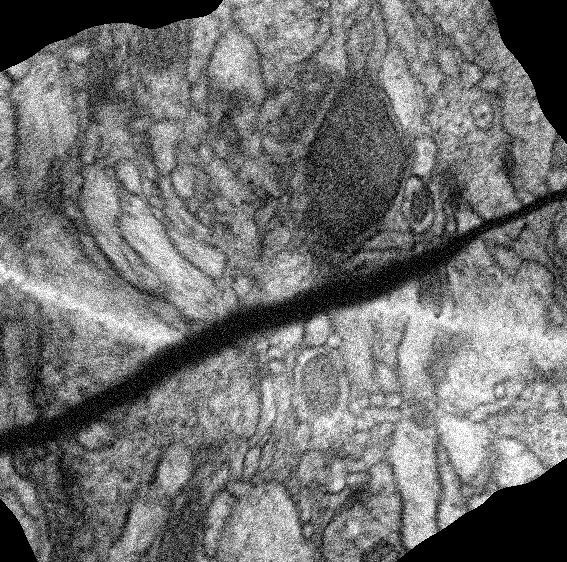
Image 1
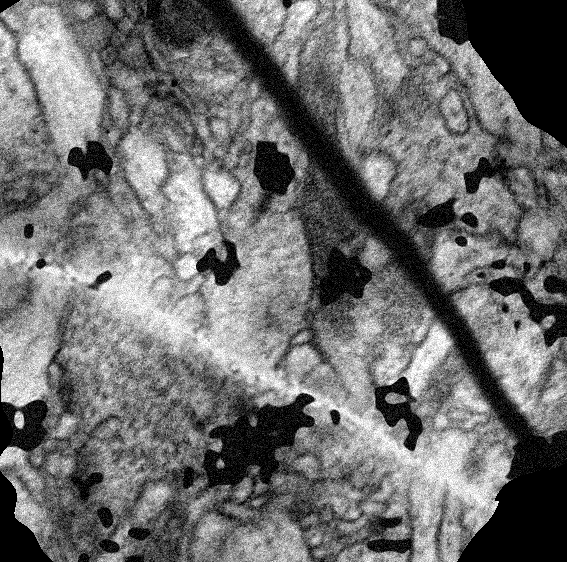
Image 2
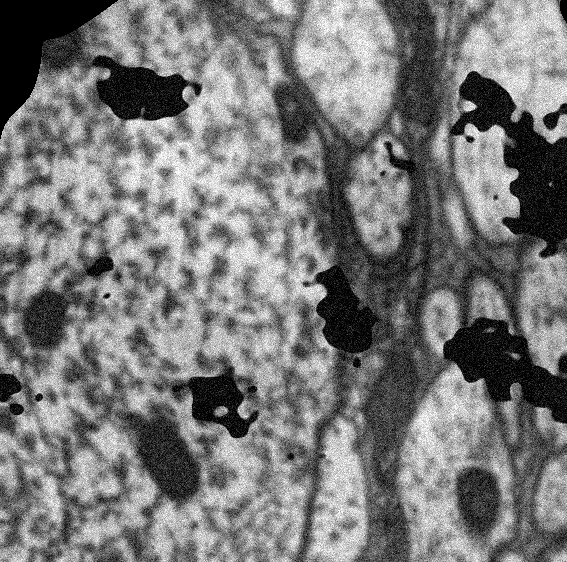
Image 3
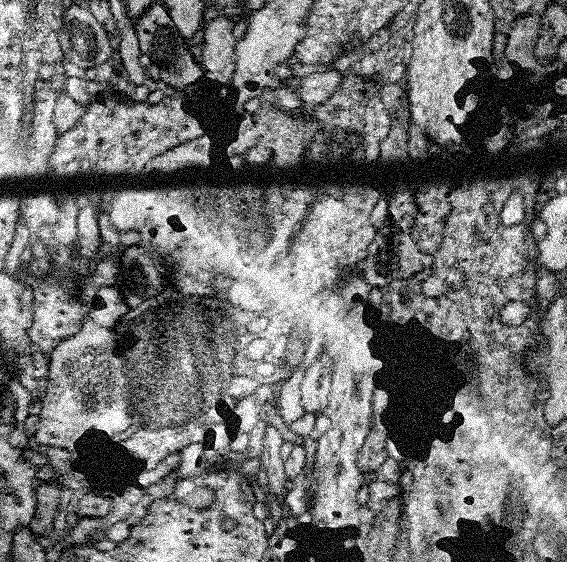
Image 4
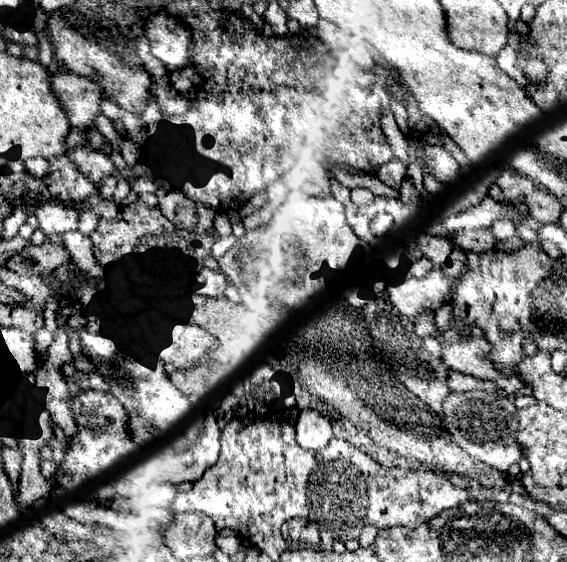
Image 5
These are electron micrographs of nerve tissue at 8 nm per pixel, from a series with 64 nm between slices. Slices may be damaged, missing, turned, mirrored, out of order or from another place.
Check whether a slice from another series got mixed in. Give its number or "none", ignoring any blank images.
3

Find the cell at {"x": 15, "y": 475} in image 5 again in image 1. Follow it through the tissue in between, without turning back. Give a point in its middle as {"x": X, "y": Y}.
{"x": 551, "y": 400}

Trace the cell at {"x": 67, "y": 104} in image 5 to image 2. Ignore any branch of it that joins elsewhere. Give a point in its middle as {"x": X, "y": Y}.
{"x": 207, "y": 536}

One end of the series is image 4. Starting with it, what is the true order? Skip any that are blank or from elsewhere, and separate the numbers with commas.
4, 1, 2, 5

